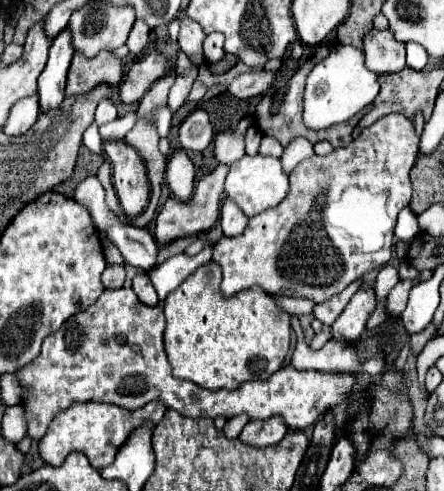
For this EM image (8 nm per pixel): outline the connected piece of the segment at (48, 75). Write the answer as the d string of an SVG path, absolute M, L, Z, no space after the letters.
M62 30L60 36L54 38L48 64L38 78L38 96L40 96L42 112L56 110L62 104L64 88L66 88L66 72L68 72L72 54L74 50L70 46L70 34L68 30Z

